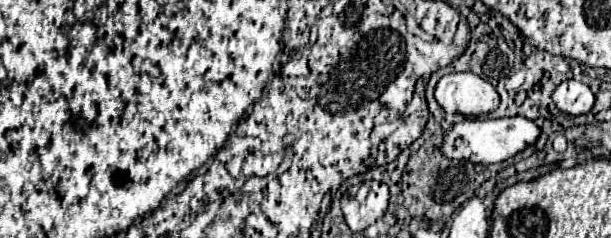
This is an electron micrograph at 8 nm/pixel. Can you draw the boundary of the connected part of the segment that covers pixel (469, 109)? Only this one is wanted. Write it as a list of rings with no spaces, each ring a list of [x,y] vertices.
[[[475,73],[443,75],[435,87],[435,99],[447,113],[481,117],[499,107],[495,87]]]

